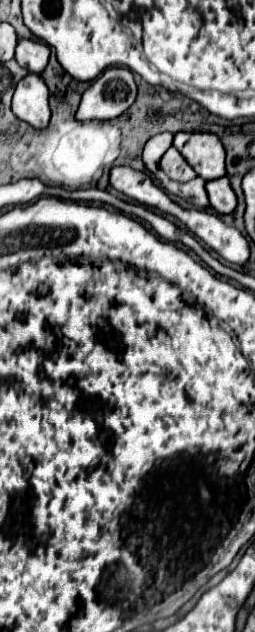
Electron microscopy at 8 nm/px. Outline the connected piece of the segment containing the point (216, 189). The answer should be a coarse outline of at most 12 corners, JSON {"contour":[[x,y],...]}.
{"contour":[[227,177],[207,181],[209,203],[217,213],[237,205]]}

